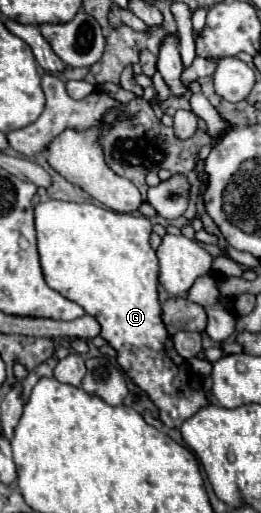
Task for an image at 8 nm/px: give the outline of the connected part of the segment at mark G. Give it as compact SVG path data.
M45 200L35 206L35 228L37 248L47 284L65 298L83 306L87 314L101 322L101 336L119 352L117 362L125 370L125 374L159 406L163 426L179 428L183 420L187 420L207 404L207 398L199 378L175 352L169 334L165 334L165 326L161 326L161 318L157 318L157 310L161 310L161 304L157 300L159 266L155 250L149 244L151 222L141 214L121 214L99 208L91 202L75 204L63 200Z

